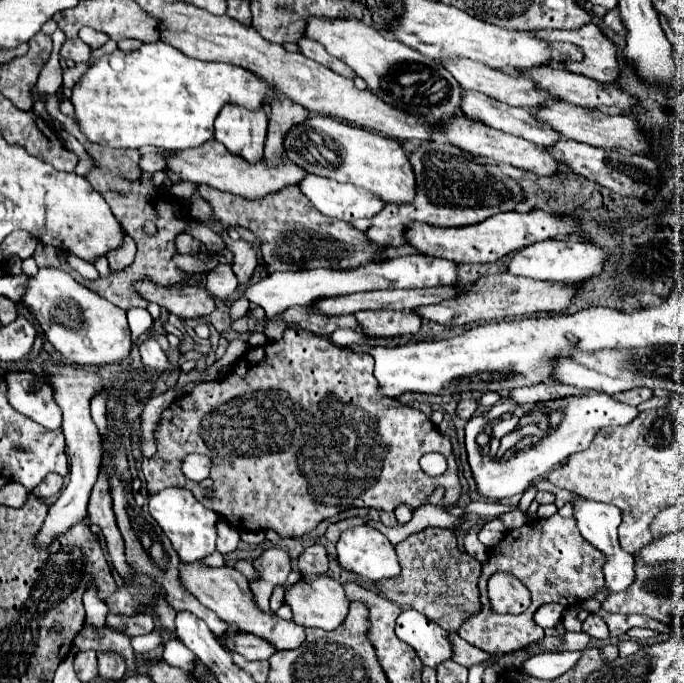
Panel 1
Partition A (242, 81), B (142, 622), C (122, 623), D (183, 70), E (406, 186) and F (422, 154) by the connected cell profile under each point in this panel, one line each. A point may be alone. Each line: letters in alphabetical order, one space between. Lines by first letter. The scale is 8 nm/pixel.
A D
B C
E
F

